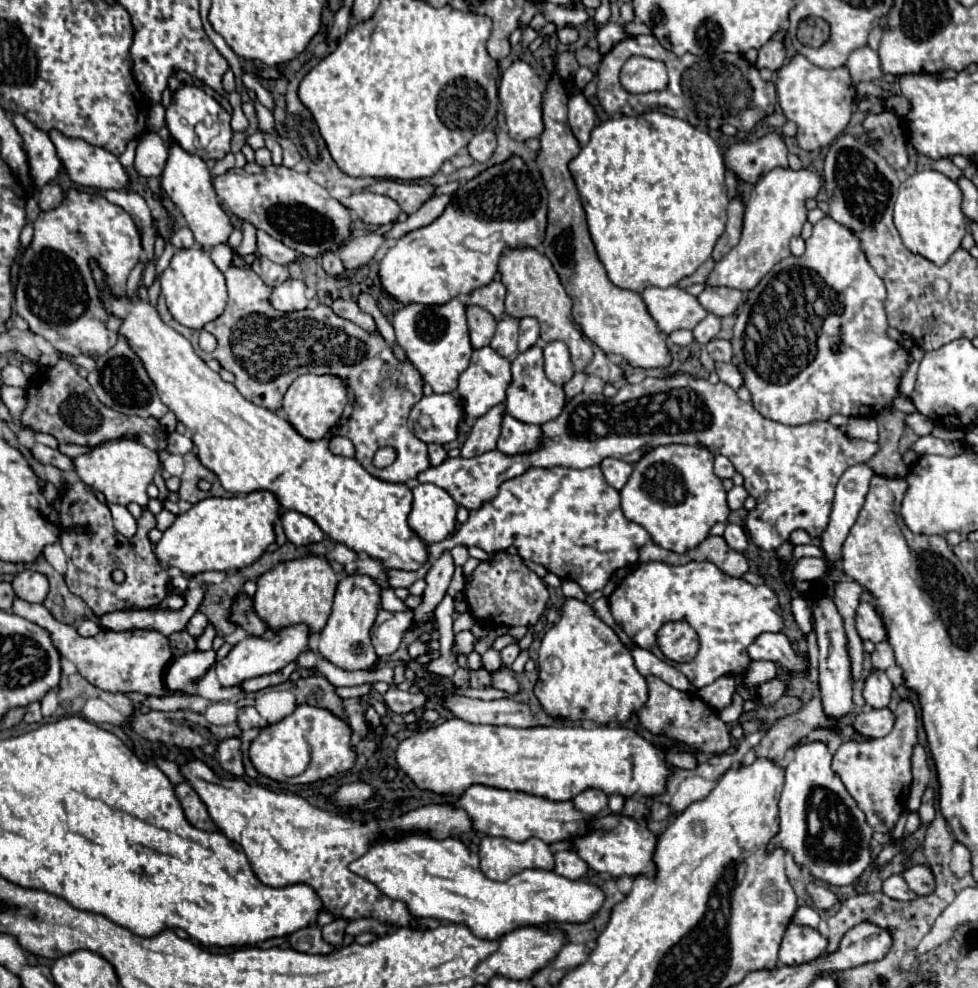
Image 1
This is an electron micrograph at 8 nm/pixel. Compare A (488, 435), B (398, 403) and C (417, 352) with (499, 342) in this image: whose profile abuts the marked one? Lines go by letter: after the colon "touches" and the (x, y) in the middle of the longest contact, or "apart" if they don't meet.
A: apart
B: apart
C: apart

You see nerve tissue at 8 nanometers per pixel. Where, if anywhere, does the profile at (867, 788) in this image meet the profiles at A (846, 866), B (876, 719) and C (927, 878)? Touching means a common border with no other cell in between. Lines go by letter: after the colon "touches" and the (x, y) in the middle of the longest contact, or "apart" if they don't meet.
A: touches (850, 795)
B: touches (887, 733)
C: apart

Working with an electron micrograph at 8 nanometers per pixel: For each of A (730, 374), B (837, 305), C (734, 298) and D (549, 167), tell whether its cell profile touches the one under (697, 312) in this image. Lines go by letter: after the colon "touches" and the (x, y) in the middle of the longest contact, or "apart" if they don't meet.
A: apart
B: apart
C: touches (702, 304)
D: touches (652, 316)

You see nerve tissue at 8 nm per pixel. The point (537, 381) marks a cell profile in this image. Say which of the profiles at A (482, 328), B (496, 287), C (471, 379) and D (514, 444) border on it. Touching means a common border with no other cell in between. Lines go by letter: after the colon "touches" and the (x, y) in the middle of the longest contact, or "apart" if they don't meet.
A: apart
B: apart
C: touches (510, 382)
D: touches (522, 421)

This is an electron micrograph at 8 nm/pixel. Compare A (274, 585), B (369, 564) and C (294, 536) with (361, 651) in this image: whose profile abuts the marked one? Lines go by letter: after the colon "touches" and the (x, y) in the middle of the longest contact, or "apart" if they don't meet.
A: touches (331, 607)
B: touches (359, 574)
C: apart

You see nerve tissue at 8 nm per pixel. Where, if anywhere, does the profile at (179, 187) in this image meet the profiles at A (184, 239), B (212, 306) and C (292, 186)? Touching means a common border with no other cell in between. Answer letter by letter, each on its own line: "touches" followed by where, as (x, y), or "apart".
A: touches (191, 232)
B: touches (202, 248)
C: touches (218, 198)

